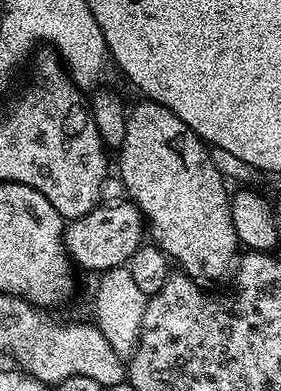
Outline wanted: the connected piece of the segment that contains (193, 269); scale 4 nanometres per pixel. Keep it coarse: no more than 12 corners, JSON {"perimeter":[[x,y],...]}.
{"perimeter":[[141,99],[115,165],[152,240],[195,279],[239,242],[214,154]]}

